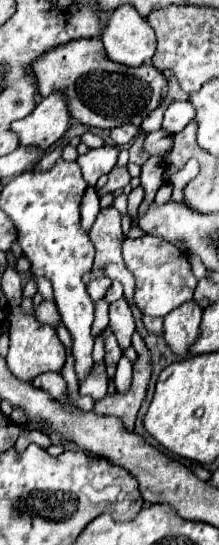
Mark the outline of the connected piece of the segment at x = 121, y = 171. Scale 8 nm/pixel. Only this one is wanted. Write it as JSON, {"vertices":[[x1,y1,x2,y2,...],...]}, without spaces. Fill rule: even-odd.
{"vertices":[[115,166,115,168,109,172,107,184,99,190,99,196,101,196,101,194,107,194,107,192,115,192,115,190,119,190,119,188,125,188,125,186,129,184,129,180,131,180,131,176,129,176,129,172,127,172,127,166]]}

